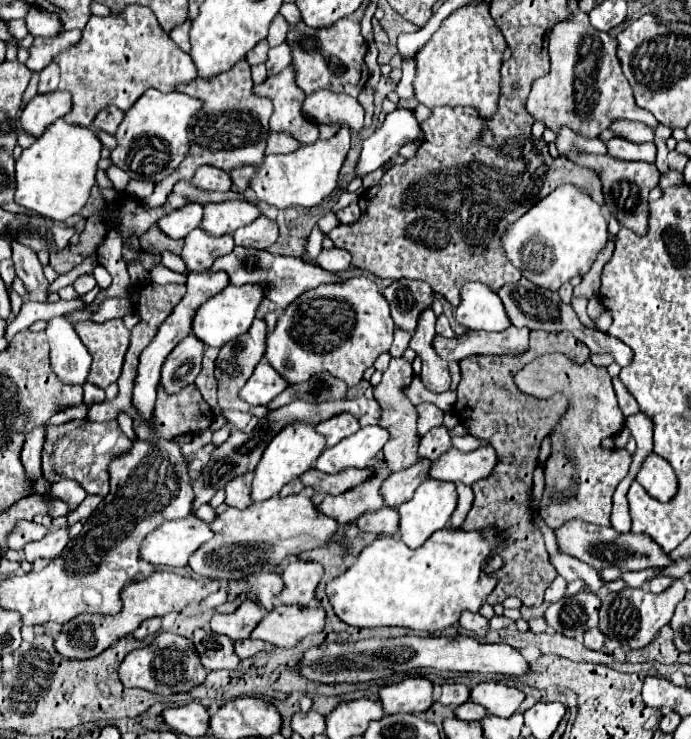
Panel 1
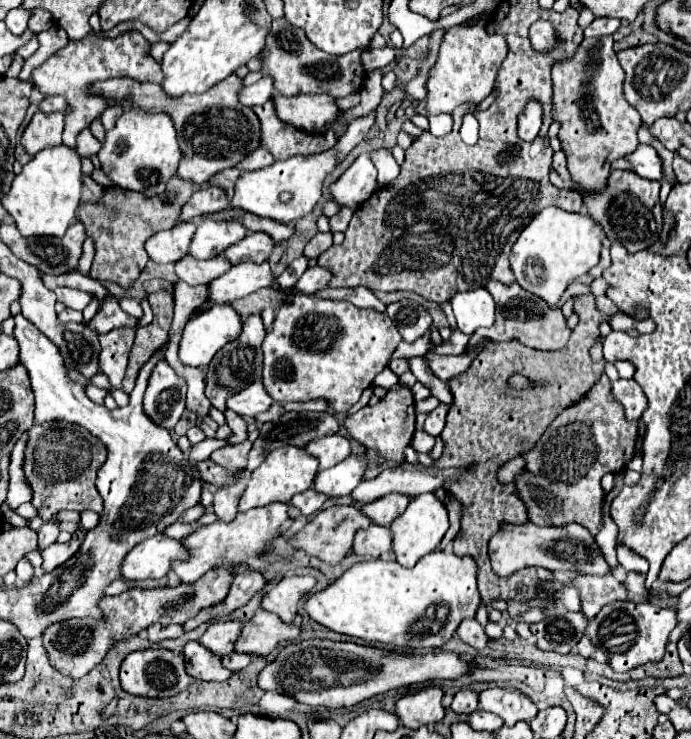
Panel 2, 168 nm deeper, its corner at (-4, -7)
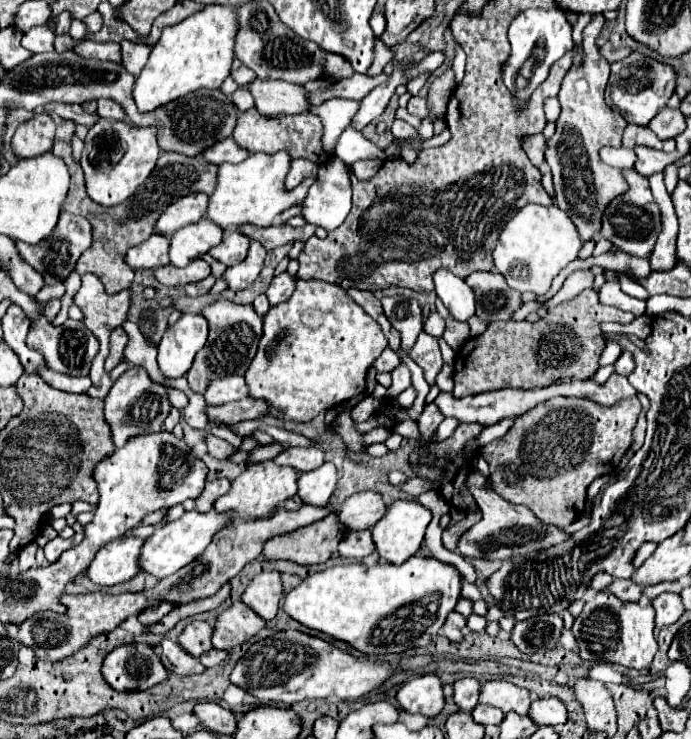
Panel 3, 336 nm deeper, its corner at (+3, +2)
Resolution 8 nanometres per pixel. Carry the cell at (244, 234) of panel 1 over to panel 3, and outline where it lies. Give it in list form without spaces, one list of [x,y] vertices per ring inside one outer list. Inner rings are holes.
[[[232,230],[230,234],[226,232],[224,240],[222,240],[218,246],[210,248],[210,254],[212,254],[216,260],[224,262],[226,266],[234,266],[234,264],[238,264],[238,262],[242,262],[242,260],[246,258],[248,248],[250,248],[250,242],[252,242],[252,240],[250,240],[248,236],[240,234],[238,230]]]

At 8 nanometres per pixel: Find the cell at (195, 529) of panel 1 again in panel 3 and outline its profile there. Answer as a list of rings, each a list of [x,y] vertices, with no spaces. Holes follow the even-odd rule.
[[[124,536],[106,546],[102,546],[88,568],[92,582],[102,586],[114,586],[118,582],[128,582],[138,570],[138,554],[142,554],[142,538]]]

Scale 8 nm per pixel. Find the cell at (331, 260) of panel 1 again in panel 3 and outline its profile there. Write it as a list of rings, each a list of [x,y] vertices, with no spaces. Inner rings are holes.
[[[282,272],[280,276],[274,276],[270,288],[266,290],[266,296],[270,300],[270,304],[280,304],[284,300],[290,298],[290,294],[294,292],[294,286],[296,286],[298,278],[296,276],[290,276],[288,272]]]

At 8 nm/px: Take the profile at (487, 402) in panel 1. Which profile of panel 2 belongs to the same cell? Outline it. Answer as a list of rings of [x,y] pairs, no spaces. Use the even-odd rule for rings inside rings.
[[[593,295],[573,297],[573,313],[579,317],[579,323],[571,331],[569,343],[563,349],[537,351],[517,341],[489,343],[485,351],[473,359],[467,371],[449,381],[455,403],[449,409],[447,425],[441,433],[443,455],[435,461],[433,467],[469,469],[469,475],[447,479],[443,489],[463,505],[461,533],[453,541],[453,553],[475,559],[477,589],[483,601],[493,601],[497,597],[529,601],[537,597],[535,587],[539,581],[553,581],[555,585],[559,583],[553,573],[545,569],[519,569],[509,577],[495,575],[489,567],[487,539],[491,539],[491,535],[501,529],[501,523],[527,521],[525,505],[521,499],[517,499],[517,491],[513,491],[511,485],[505,487],[495,479],[497,467],[529,451],[529,447],[533,447],[533,443],[537,443],[537,439],[543,435],[547,425],[575,399],[583,397],[603,375],[605,361],[593,361],[589,349],[601,339],[599,325],[609,321],[609,315],[597,311]],[[515,373],[527,377],[533,387],[513,389],[509,385],[509,377]]]

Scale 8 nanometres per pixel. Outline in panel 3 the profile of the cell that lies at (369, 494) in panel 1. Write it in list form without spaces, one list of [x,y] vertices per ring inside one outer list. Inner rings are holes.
[[[330,512],[326,518],[302,526],[290,534],[270,538],[264,544],[268,560],[292,560],[296,564],[322,564],[336,550],[346,536],[346,526],[338,522],[338,514]]]

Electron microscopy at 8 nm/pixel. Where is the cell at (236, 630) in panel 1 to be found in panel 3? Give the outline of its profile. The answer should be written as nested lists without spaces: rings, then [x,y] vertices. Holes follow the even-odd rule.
[[[194,620],[194,622],[190,622],[184,628],[184,632],[180,634],[178,642],[192,656],[202,656],[204,652],[212,650],[212,646],[210,646],[210,634],[214,634],[214,626],[212,624],[202,622],[202,620]]]

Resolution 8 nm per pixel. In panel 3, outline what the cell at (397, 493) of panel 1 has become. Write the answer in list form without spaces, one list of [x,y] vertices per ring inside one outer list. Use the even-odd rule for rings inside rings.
[[[356,492],[342,504],[338,518],[344,526],[354,530],[372,528],[386,514],[386,504],[380,492]]]

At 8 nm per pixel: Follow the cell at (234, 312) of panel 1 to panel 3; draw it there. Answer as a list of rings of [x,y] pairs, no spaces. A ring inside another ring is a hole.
[[[182,314],[180,320],[166,328],[158,344],[158,364],[160,370],[178,378],[190,370],[194,354],[206,344],[208,322],[200,314]]]

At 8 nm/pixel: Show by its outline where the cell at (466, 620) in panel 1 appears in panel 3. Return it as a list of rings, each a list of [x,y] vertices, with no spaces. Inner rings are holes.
[[[450,612],[442,626],[442,634],[452,642],[460,642],[464,638],[464,630],[466,630],[466,618],[458,612]]]

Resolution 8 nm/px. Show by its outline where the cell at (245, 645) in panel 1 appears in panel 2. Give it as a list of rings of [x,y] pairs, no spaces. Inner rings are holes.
[[[229,653],[225,657],[221,657],[221,665],[229,671],[239,671],[239,669],[245,669],[249,665],[251,657],[249,655],[241,655],[241,653]]]

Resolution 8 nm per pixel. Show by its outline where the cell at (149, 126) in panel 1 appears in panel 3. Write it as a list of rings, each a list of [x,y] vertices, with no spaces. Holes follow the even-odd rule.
[[[100,118],[88,130],[82,152],[82,170],[86,174],[86,190],[90,198],[102,206],[122,204],[150,176],[160,156],[158,136],[154,126],[134,126],[130,122],[114,122]]]

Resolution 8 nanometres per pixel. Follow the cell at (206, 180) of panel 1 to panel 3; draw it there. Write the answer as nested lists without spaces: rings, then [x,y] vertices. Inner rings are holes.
[[[188,194],[186,198],[180,198],[178,202],[170,204],[170,208],[164,210],[160,220],[156,222],[156,232],[170,236],[182,226],[198,222],[200,218],[206,216],[208,200],[210,200],[208,194]]]

